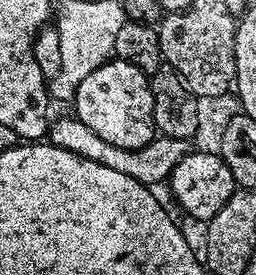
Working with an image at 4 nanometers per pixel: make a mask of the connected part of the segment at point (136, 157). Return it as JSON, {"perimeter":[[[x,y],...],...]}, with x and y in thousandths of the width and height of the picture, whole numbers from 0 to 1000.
{"perimeter":[[[289,418],[230,425],[203,436],[191,455],[195,524],[238,535],[254,549],[285,549],[285,564],[316,564],[363,593],[395,593],[395,607],[426,607],[461,622],[469,636],[504,636],[504,651],[535,651],[535,665],[578,680],[609,680],[664,647],[676,607],[707,593],[707,578],[738,553],[734,516],[707,505],[660,505],[609,491],[566,535],[492,542],[488,535],[441,535],[441,520],[395,505],[395,491],[371,487],[316,433]]]}

